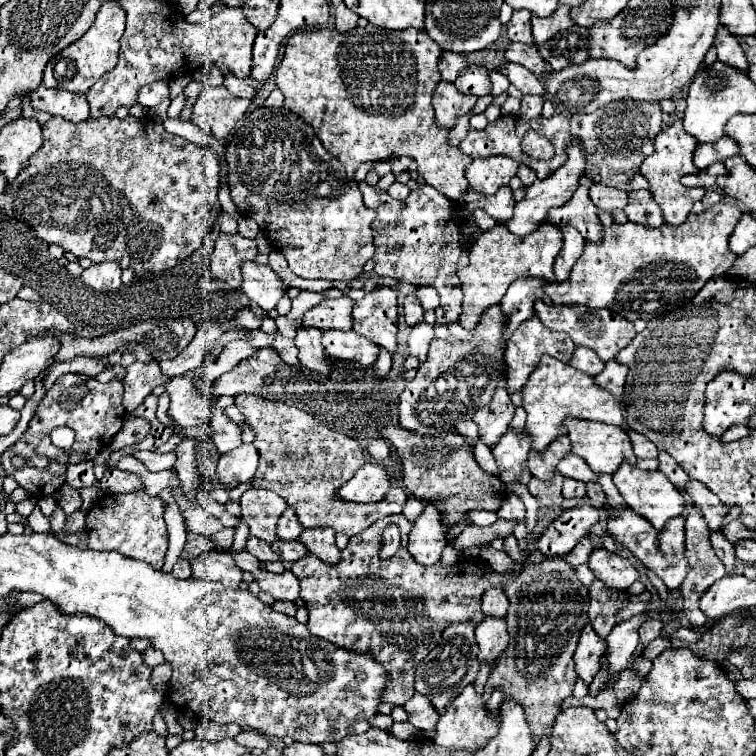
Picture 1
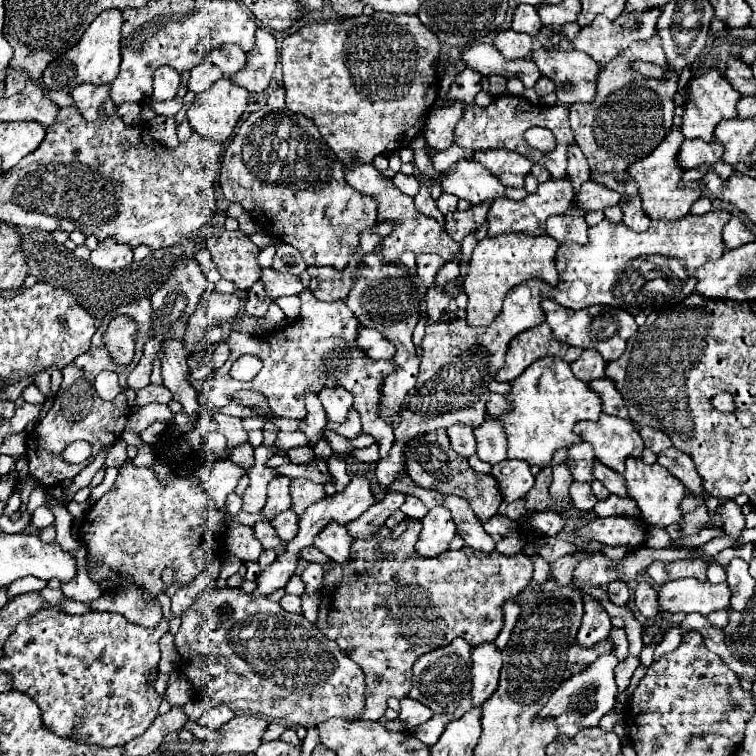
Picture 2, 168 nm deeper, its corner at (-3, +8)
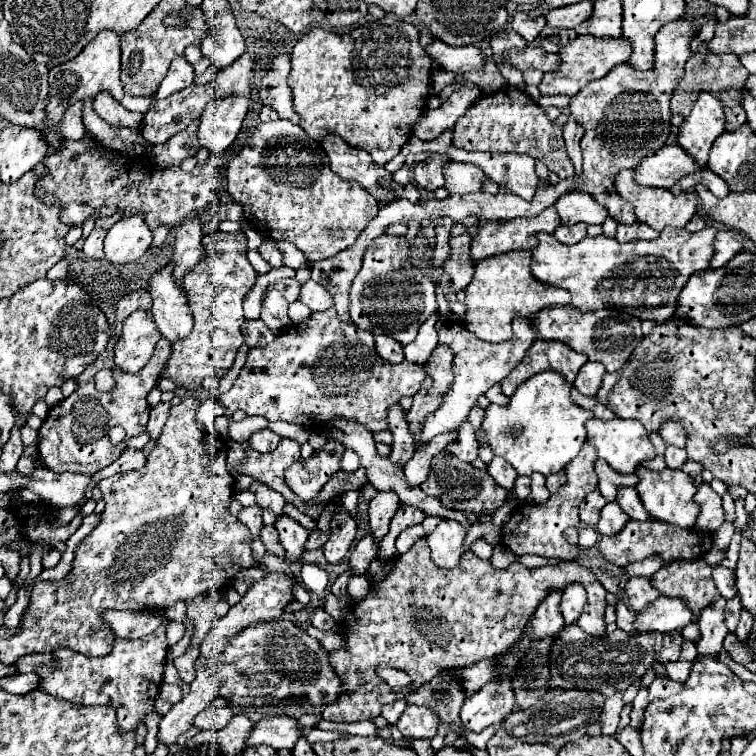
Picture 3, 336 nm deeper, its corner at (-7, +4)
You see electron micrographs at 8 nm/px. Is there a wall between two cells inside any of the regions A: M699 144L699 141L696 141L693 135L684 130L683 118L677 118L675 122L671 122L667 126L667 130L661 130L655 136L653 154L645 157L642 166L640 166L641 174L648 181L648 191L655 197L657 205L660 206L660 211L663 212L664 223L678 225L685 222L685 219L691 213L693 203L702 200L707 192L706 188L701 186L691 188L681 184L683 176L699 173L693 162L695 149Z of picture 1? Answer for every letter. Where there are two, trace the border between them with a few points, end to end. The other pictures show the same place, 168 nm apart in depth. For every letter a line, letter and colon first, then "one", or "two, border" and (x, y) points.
A: one

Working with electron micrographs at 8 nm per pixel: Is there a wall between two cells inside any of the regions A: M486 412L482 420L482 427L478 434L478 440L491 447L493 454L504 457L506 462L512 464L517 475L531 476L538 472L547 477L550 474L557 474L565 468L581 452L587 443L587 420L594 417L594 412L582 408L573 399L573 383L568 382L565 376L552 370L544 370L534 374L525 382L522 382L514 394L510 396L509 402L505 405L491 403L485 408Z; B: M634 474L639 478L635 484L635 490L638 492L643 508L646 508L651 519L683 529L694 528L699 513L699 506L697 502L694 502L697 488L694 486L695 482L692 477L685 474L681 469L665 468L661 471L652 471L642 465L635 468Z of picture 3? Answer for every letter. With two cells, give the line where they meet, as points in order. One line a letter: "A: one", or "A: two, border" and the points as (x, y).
A: one
B: one

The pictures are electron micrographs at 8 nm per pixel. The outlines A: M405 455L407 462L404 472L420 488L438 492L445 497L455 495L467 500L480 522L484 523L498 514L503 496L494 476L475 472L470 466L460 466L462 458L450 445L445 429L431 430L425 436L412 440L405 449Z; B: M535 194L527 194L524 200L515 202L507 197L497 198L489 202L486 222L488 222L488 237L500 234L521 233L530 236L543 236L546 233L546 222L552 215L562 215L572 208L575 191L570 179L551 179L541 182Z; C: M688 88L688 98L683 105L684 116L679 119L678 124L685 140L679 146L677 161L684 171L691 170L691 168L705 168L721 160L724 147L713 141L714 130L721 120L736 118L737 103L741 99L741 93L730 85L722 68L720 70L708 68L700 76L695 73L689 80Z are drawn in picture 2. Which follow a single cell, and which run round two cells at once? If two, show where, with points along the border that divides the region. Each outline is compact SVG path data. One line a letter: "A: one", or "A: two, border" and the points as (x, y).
A: one
B: one
C: two, border (685, 139), (698, 138), (703, 141), (712, 141)

